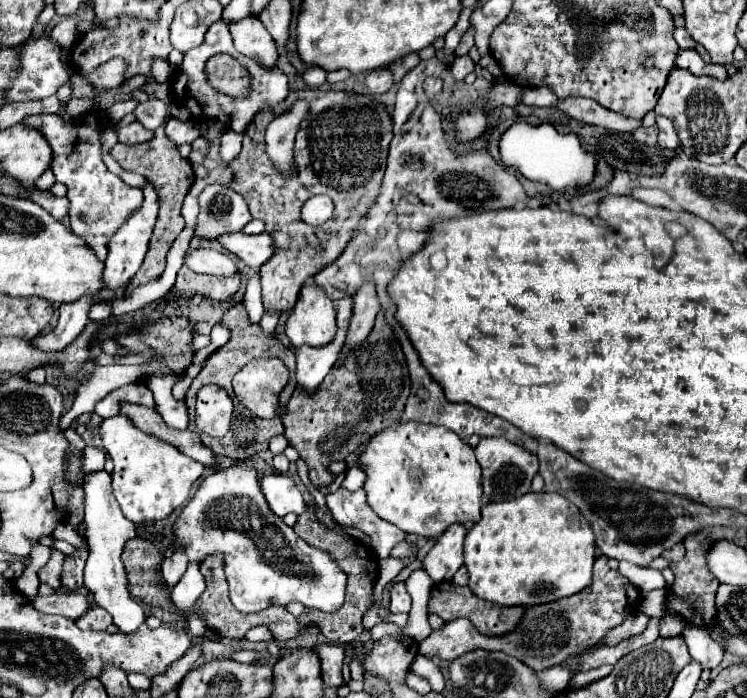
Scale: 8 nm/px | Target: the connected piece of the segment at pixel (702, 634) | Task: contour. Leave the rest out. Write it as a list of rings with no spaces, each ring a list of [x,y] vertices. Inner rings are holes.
[[[688,624],[682,632],[682,638],[688,644],[690,656],[696,660],[702,660],[702,668],[716,668],[720,664],[724,650],[710,638],[704,626]]]

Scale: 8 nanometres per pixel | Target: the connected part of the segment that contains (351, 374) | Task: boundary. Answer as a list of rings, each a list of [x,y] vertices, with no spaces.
[[[380,312],[376,318],[374,330],[366,338],[366,342],[360,346],[360,350],[350,352],[344,366],[332,368],[332,372],[324,378],[324,382],[320,384],[320,388],[314,394],[304,396],[296,388],[292,398],[286,404],[286,412],[280,414],[280,420],[284,424],[284,436],[286,436],[288,444],[298,450],[300,458],[308,464],[312,484],[314,486],[328,486],[334,480],[334,476],[330,476],[326,470],[330,462],[346,460],[348,454],[358,452],[360,446],[364,446],[374,434],[378,434],[384,428],[396,426],[400,422],[400,414],[404,410],[408,394],[410,394],[410,378],[408,378],[404,354],[392,334],[392,330],[386,326],[384,314]]]

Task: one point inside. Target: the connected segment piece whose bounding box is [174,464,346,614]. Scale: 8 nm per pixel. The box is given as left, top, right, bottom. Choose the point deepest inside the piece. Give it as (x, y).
(266, 563)

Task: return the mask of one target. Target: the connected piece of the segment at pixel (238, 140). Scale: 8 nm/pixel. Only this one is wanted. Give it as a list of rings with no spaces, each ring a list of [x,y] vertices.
[[[228,128],[222,136],[220,136],[220,158],[224,162],[230,162],[232,158],[236,158],[242,150],[242,134],[234,132],[232,128]]]

